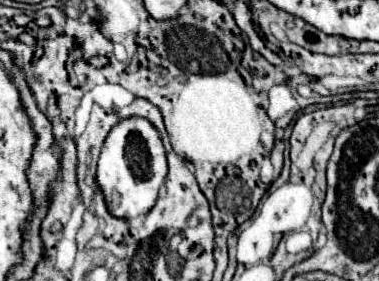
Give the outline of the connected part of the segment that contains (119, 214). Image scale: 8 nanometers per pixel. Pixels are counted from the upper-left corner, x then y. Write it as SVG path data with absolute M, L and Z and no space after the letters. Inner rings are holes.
M122 119L116 127L112 127L104 141L96 173L98 187L104 195L106 209L112 217L134 219L150 213L158 197L158 187L162 185L166 173L168 165L164 145L160 143L160 135L152 127L152 123L148 123L148 119Z

